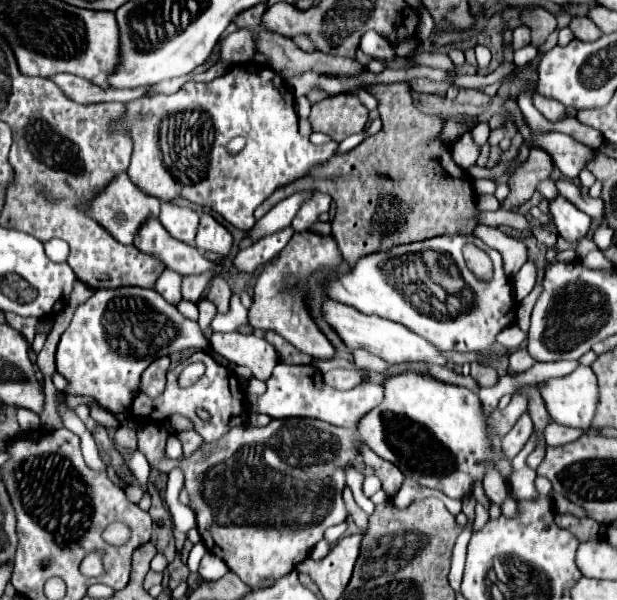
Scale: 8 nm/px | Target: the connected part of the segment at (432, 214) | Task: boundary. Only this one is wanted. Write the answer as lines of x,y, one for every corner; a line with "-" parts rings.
410,82
366,86
380,102
382,130
368,136
354,150
316,164
306,178
278,188
262,202
254,216
260,220
276,202
300,192
302,188
318,188
330,194
338,206
332,226
332,236
338,248
354,268
356,260
370,252
384,252
400,244
422,242
440,234
472,234
478,222
476,192
472,178
462,170
450,152
450,144
442,140
446,120
440,116
422,114
410,96

